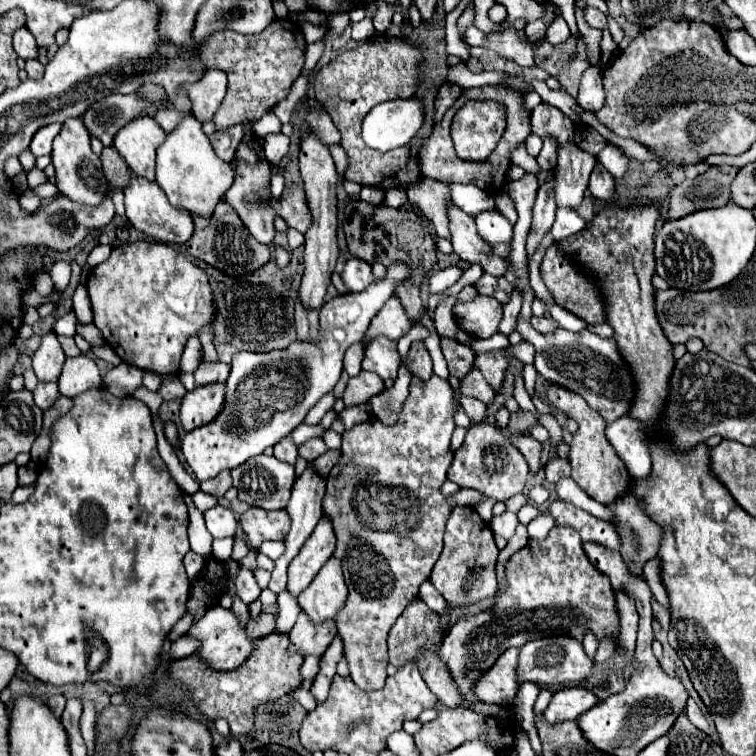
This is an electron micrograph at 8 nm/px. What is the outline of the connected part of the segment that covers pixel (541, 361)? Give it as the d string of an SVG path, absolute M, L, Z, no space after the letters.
M528 288L528 296L524 296L522 312L518 314L516 320L516 332L520 332L522 340L534 344L536 348L536 360L534 368L548 380L556 382L576 394L580 394L592 408L632 408L632 398L636 398L636 382L632 376L630 366L622 358L618 344L614 340L600 338L598 334L590 330L580 330L580 332L568 332L568 330L558 330L554 334L538 334L530 320L528 320L528 310L530 302L534 300L532 288Z

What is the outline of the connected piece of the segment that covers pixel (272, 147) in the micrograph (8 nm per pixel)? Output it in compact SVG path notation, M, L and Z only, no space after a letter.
M268 134L266 140L268 140L268 144L264 146L264 156L270 162L270 166L276 168L280 164L280 160L288 154L290 140L284 134Z

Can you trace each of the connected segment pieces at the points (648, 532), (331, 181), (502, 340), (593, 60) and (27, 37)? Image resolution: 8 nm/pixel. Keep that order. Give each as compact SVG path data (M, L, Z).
M634 494L608 504L608 508L614 512L614 524L620 528L620 536L624 536L624 552L620 552L624 562L628 562L632 572L642 574L644 562L658 554L664 530L642 514Z
M308 134L300 140L298 162L300 162L300 174L304 180L304 188L306 188L308 208L312 208L312 218L316 220L316 224L312 224L312 228L308 228L308 232L304 234L306 236L306 244L304 244L306 270L302 276L302 284L298 288L298 300L306 310L320 312L320 308L324 306L326 288L330 286L330 276L334 272L336 258L338 258L338 244L336 244L336 180L338 180L338 172L334 168L328 146L322 144L314 134Z
M496 332L496 336L488 338L488 340L478 340L474 344L474 350L480 352L480 350L500 350L500 348L506 348L510 342L508 342L508 336L506 334L500 334Z
M582 8L575 11L575 16L582 40L589 53L589 61L592 66L600 66L602 57L600 47L602 31L588 26L587 22L583 18L584 14Z
M18 28L14 32L14 50L24 60L38 56L38 46L34 42L34 36L28 32L28 28Z

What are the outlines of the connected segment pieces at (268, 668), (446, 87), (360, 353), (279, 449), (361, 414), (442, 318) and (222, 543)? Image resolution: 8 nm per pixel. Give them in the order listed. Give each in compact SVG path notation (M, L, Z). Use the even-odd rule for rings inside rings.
M270 634L264 638L254 640L254 650L246 658L246 662L232 670L232 672L212 672L196 660L196 656L188 656L182 660L174 660L170 664L170 678L178 684L190 686L190 694L198 702L198 710L208 718L224 718L230 724L230 736L248 736L254 726L254 708L268 702L286 696L294 688L300 686L300 674L298 666L302 664L302 656L288 656L286 654L288 636L286 634Z
M444 82L444 84L440 86L438 96L436 96L436 102L434 102L434 104L436 104L436 116L434 116L434 124L442 120L442 116L444 116L446 108L448 108L448 106L452 106L452 104L454 104L454 100L456 100L460 94L462 94L462 88L460 88L460 86L456 86L456 84Z
M362 342L352 344L352 346L346 350L346 354L344 354L344 370L346 370L350 376L356 376L356 374L360 372L362 358L364 358L364 346L362 346Z
M286 436L284 440L280 440L280 444L274 446L274 456L282 462L288 462L288 464L296 464L296 458L298 458L298 448L294 446L292 438Z
M358 404L358 406L344 408L344 410L338 414L338 418L344 422L346 428L352 428L352 426L368 420L370 414L372 414L372 412L370 412L370 404Z
M440 304L436 308L434 324L436 324L436 330L442 338L454 338L454 318L452 318L452 306L450 304Z
M233 537L213 540L212 555L221 561L226 561L230 559L233 544L234 544Z

